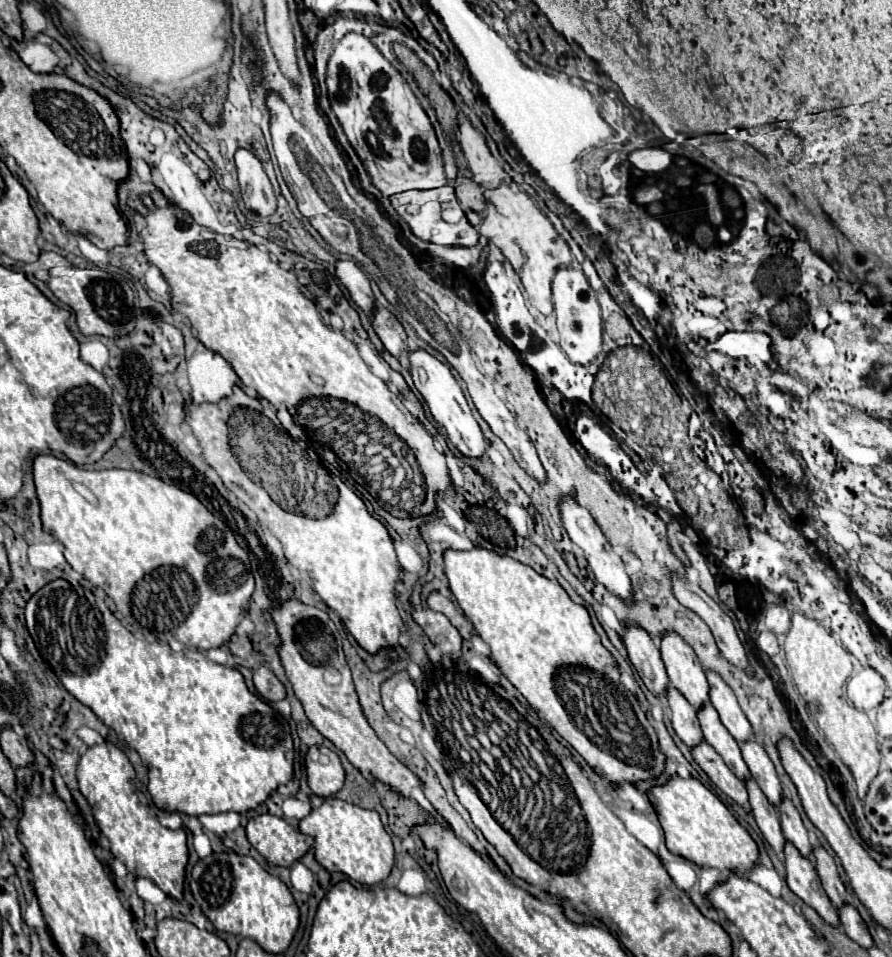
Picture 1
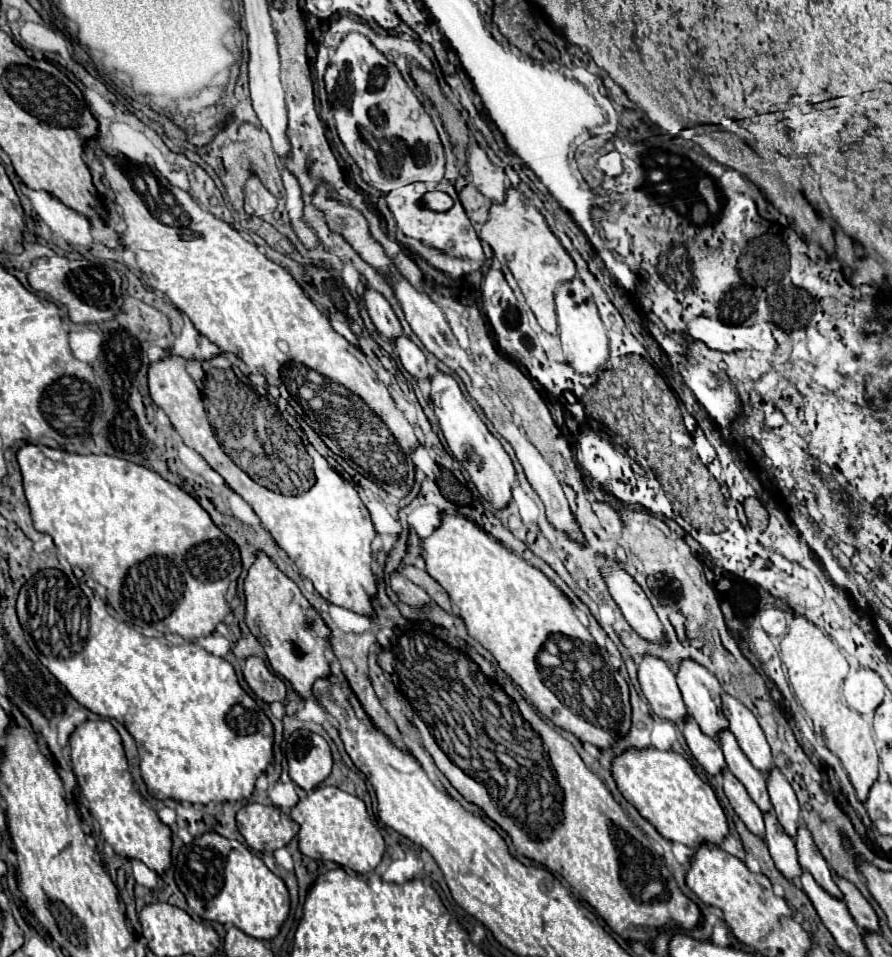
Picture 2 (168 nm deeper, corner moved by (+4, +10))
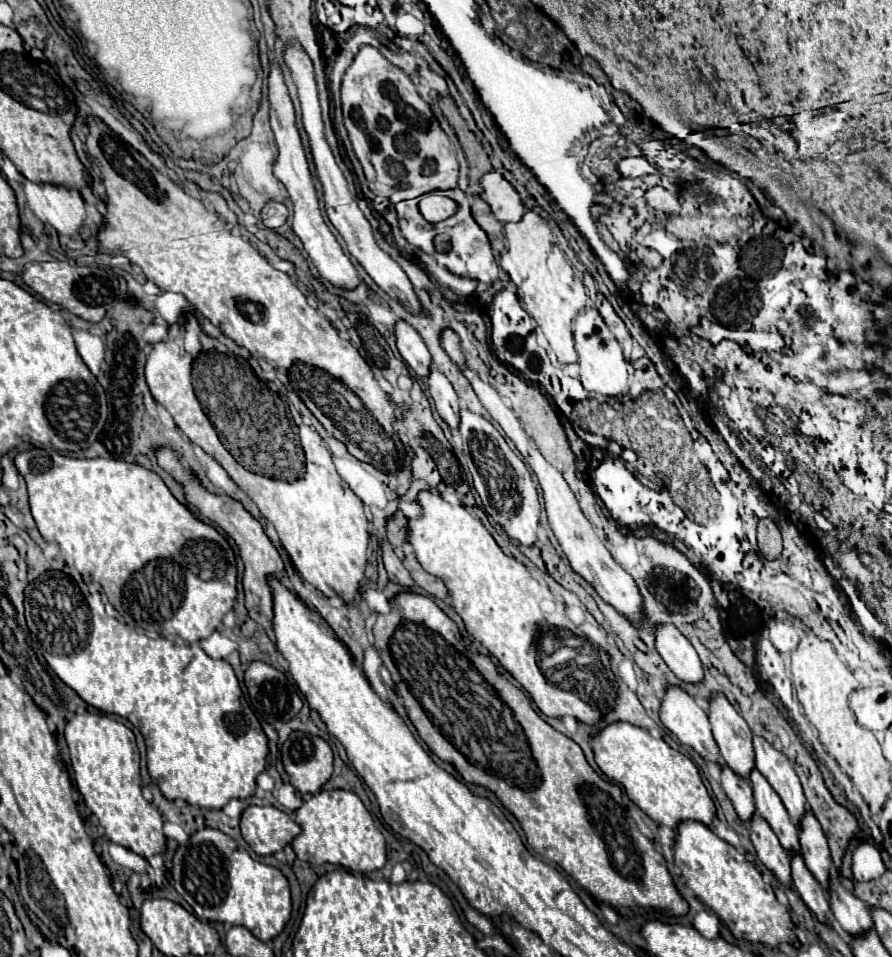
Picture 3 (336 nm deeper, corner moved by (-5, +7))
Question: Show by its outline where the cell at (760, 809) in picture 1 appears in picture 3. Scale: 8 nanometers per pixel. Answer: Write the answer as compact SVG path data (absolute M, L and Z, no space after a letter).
M799 851L789 853L791 859L791 879L793 879L793 887L797 889L797 893L801 895L801 899L805 901L805 905L825 923L829 923L829 901L827 901L827 893L823 891L823 887L819 885L819 881L811 875L811 871L807 871L807 865L803 863L803 857L799 855Z

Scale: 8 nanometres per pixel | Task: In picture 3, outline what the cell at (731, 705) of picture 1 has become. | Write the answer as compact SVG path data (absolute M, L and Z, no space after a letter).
M753 735L753 749L755 749L755 767L763 773L763 777L777 791L793 823L799 823L807 801L803 795L799 777L795 769L791 767L789 759L781 751L777 751L767 739L759 735Z

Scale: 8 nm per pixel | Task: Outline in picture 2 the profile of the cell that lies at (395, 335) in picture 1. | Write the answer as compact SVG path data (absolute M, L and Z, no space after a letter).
M400 336L394 342L394 346L396 346L396 354L400 356L402 366L412 374L412 378L430 382L430 372L428 372L428 366L426 366L426 356L422 354L422 350L408 336Z

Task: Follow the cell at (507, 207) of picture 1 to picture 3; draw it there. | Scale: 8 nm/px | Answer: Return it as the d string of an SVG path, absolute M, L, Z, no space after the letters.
M527 211L521 221L505 223L505 251L499 257L499 265L509 273L517 285L517 295L523 301L527 313L543 329L551 349L563 363L573 363L577 353L573 349L571 321L587 303L587 287L583 279L575 277L575 271L567 255L559 249L547 221L535 211Z

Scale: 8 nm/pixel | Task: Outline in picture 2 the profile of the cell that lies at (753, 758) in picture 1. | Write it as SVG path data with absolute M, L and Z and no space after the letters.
M774 768L768 776L768 792L770 792L778 822L782 824L782 828L786 830L786 834L790 838L796 838L796 832L802 824L800 822L800 804L798 804L798 798L794 794L792 786L784 780L784 776L778 768Z

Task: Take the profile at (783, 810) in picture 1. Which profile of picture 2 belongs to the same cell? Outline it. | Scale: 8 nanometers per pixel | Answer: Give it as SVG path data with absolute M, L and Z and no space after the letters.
M800 826L798 830L798 836L796 836L796 848L798 848L798 860L800 860L800 866L812 874L812 878L828 892L832 894L834 898L840 898L842 900L842 892L840 888L836 886L834 878L832 878L832 872L830 872L830 866L826 864L824 856L818 852L810 832L806 826Z

